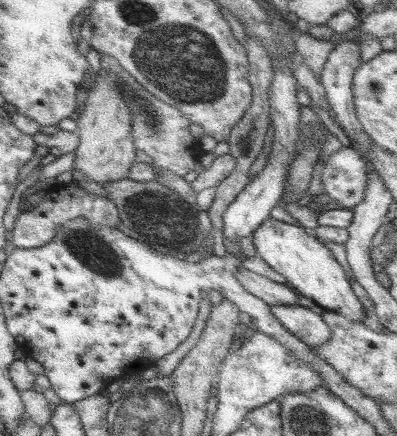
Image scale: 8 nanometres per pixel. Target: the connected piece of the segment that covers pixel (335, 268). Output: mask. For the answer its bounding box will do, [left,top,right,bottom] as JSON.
[252,217,367,323]

